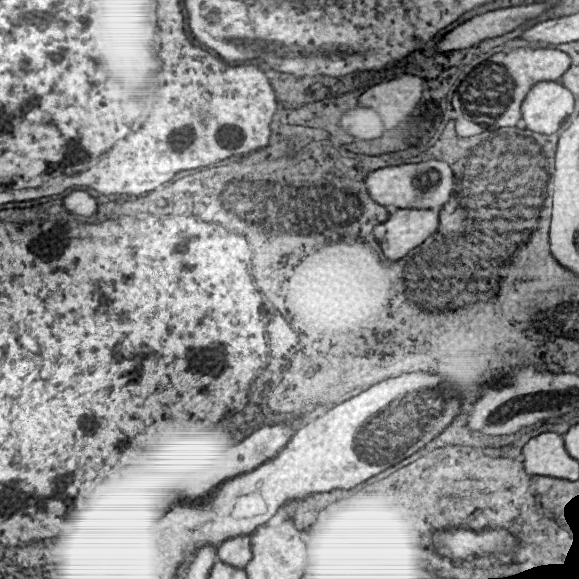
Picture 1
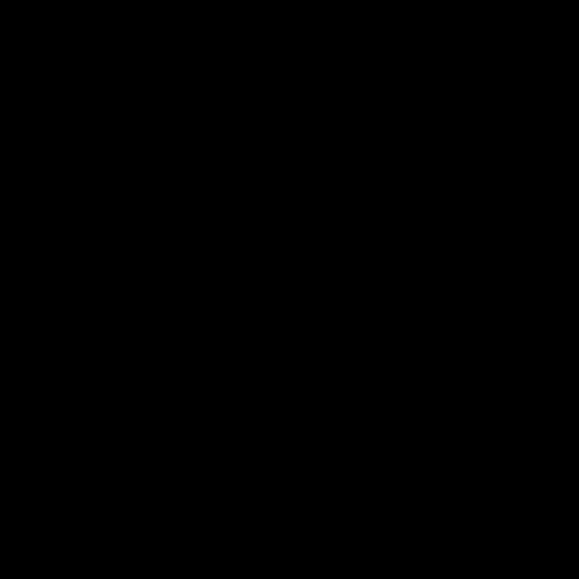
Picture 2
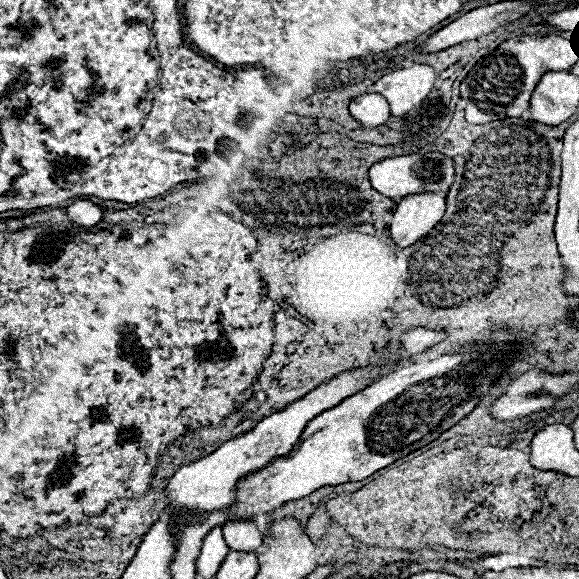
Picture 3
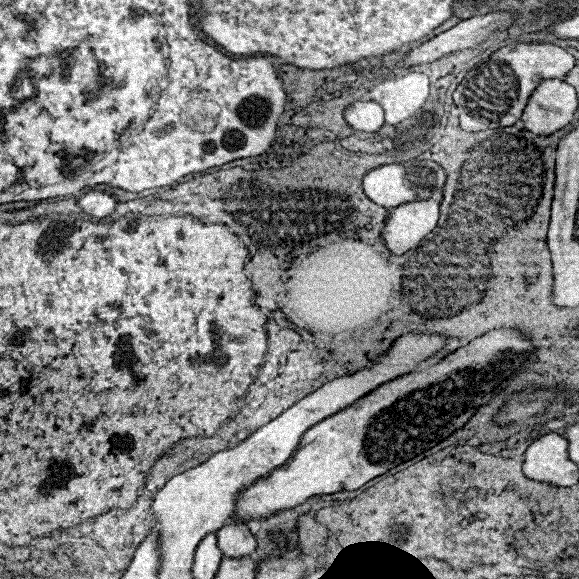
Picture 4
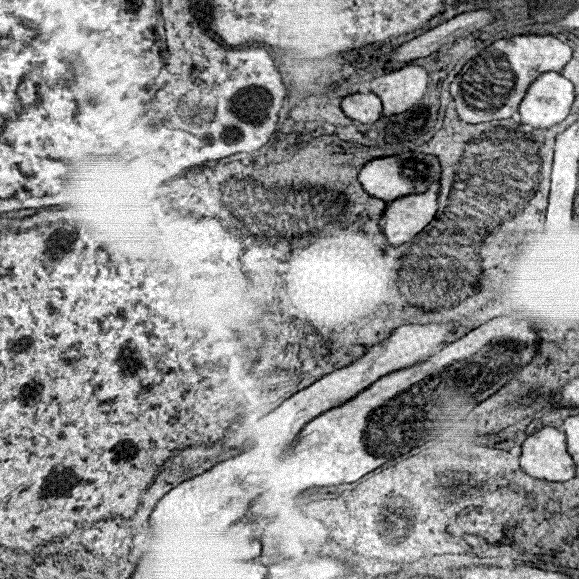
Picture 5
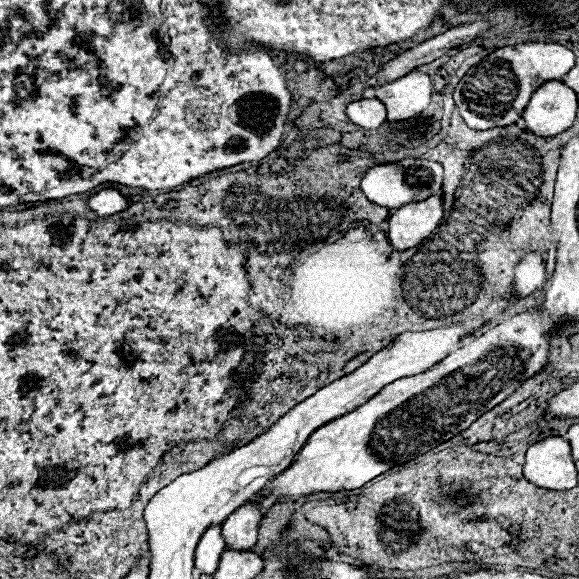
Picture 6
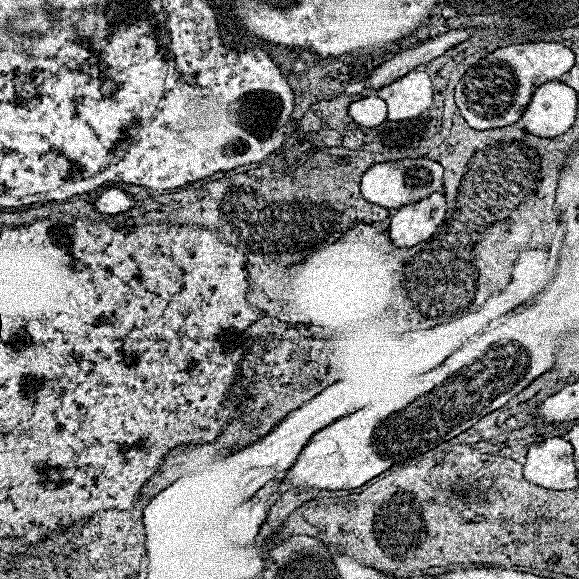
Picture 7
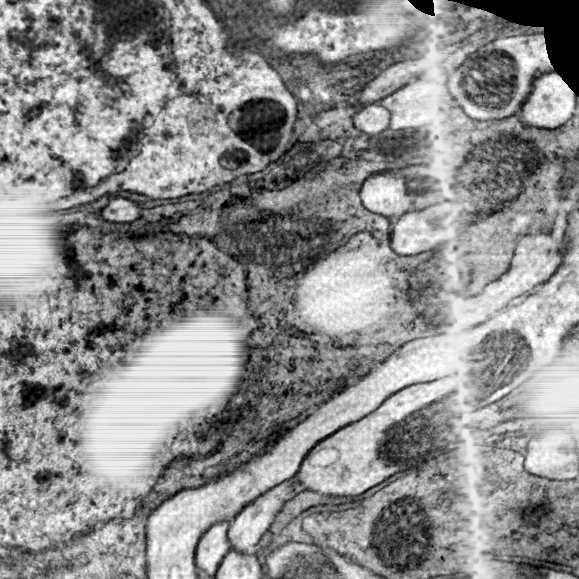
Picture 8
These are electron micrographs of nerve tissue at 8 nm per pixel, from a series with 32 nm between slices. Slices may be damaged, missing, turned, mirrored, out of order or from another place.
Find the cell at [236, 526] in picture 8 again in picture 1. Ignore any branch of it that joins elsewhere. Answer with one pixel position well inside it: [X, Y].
[236, 552]

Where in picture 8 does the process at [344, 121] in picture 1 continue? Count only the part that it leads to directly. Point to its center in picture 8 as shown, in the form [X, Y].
[374, 119]

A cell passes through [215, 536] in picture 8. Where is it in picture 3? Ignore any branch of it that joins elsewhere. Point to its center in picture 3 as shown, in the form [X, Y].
[215, 549]

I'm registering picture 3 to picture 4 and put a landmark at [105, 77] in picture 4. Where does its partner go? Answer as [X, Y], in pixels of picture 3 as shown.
[98, 86]

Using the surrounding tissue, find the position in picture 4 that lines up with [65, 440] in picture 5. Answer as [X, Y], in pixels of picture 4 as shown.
[62, 433]

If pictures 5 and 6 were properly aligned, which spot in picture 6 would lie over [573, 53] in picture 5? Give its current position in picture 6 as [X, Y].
[576, 60]

